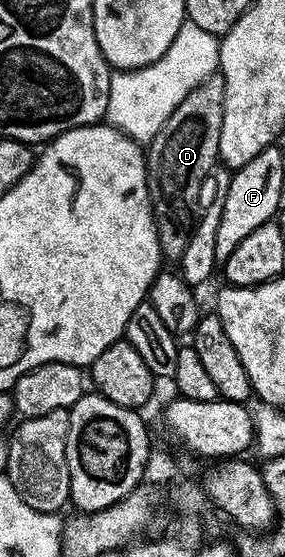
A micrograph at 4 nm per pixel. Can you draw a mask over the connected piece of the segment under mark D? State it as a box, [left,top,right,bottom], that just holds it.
[147,75,224,263]

